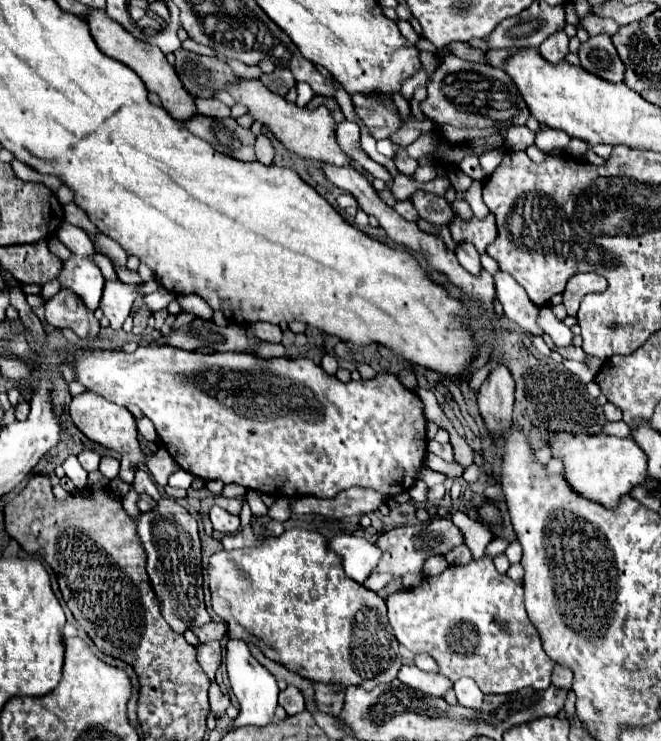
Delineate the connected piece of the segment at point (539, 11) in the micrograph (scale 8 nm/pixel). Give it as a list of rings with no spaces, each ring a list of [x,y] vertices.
[[[533,1],[529,9],[509,17],[485,39],[491,49],[505,47],[539,47],[549,35],[565,27],[565,9],[545,1]]]

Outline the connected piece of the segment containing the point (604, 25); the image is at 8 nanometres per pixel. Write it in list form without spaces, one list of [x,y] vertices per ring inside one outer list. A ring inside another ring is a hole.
[[[589,13],[581,25],[589,31],[589,35],[599,35],[599,33],[609,33],[609,35],[615,35],[619,25],[613,21],[613,19],[603,19],[603,17],[597,17],[593,13]]]

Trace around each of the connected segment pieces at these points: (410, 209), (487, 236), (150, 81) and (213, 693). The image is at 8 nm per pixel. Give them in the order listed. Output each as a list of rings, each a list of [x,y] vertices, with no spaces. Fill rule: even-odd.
[[[397,201],[393,209],[395,209],[401,217],[405,217],[407,221],[417,221],[417,219],[419,219],[419,215],[417,215],[417,211],[415,211],[415,207],[413,207],[411,201]]]
[[[489,213],[485,219],[455,217],[453,225],[449,225],[449,229],[451,229],[451,235],[453,235],[455,243],[471,241],[477,247],[479,253],[485,253],[485,247],[489,243],[493,243],[495,237],[497,237],[497,227],[495,227],[493,213]]]
[[[89,9],[87,13],[87,25],[91,27],[91,35],[97,43],[97,47],[111,59],[117,59],[121,63],[125,63],[127,67],[131,67],[141,81],[145,83],[149,93],[159,95],[163,107],[169,111],[169,115],[177,121],[185,121],[187,117],[191,119],[195,115],[195,103],[193,97],[185,91],[185,87],[181,85],[173,65],[169,65],[169,61],[165,59],[165,55],[161,53],[161,49],[153,47],[153,45],[145,45],[143,41],[137,41],[131,33],[125,33],[125,29],[121,29],[121,25],[117,25],[117,21],[109,21],[109,17],[105,17],[105,9]]]
[[[211,683],[211,689],[209,689],[209,703],[211,703],[211,709],[215,711],[215,715],[223,713],[223,711],[231,705],[229,697],[219,691],[219,685],[217,685],[217,683]]]

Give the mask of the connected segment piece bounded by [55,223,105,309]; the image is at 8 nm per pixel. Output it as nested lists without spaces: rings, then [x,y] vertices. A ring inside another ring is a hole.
[[[63,223],[55,231],[55,237],[72,253],[71,259],[63,263],[63,269],[59,273],[61,285],[75,291],[89,309],[97,309],[105,279],[99,267],[91,261],[96,253],[92,240],[81,227],[69,223]]]

